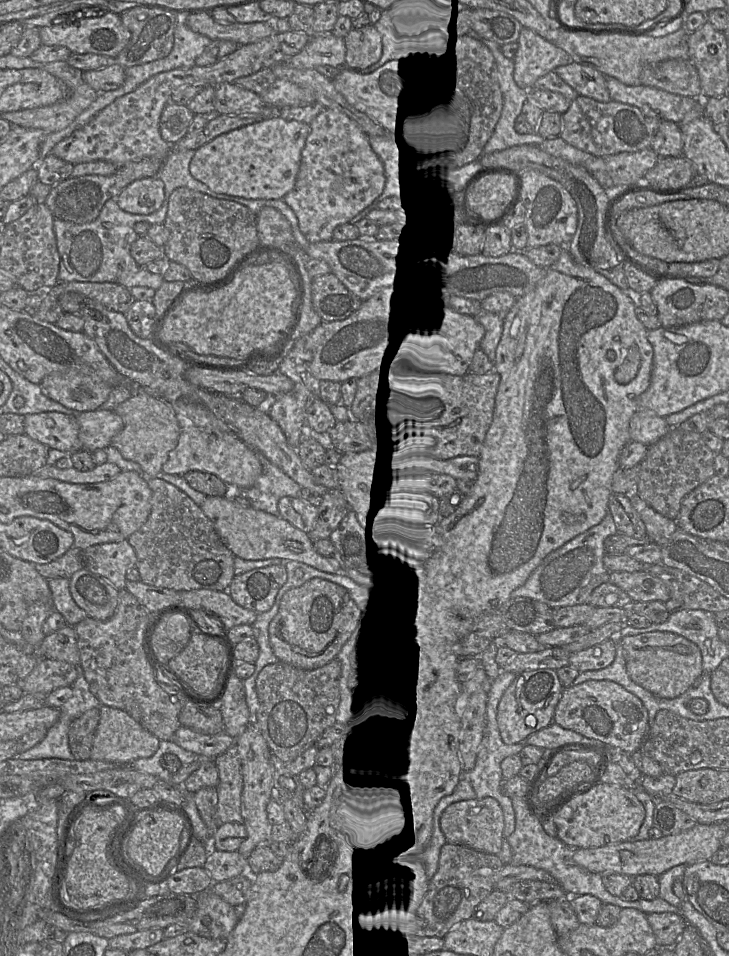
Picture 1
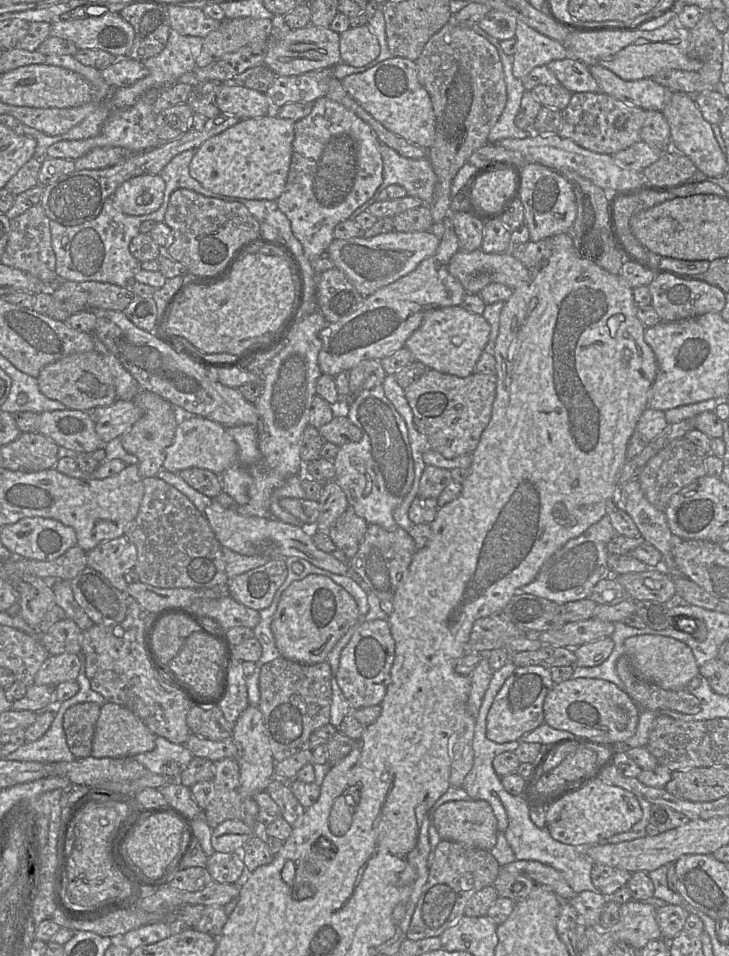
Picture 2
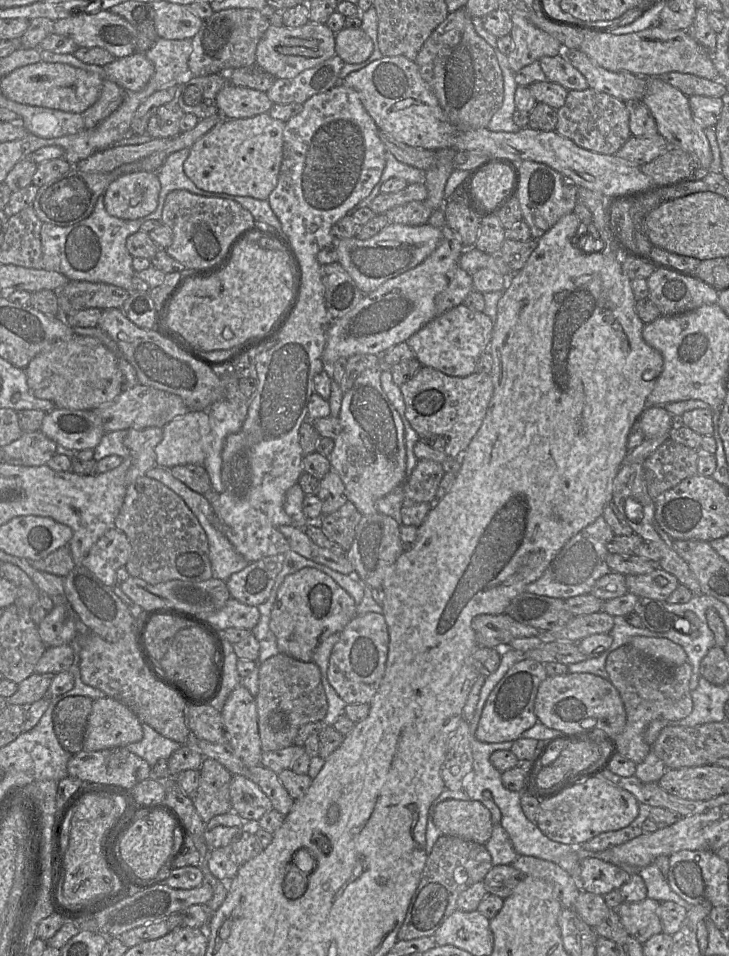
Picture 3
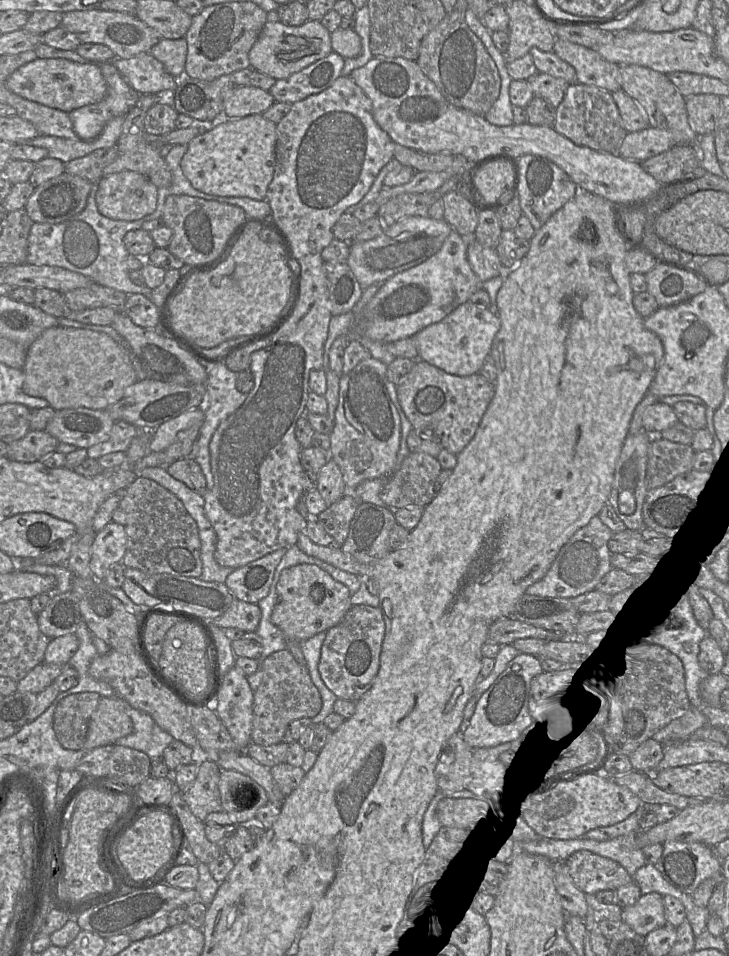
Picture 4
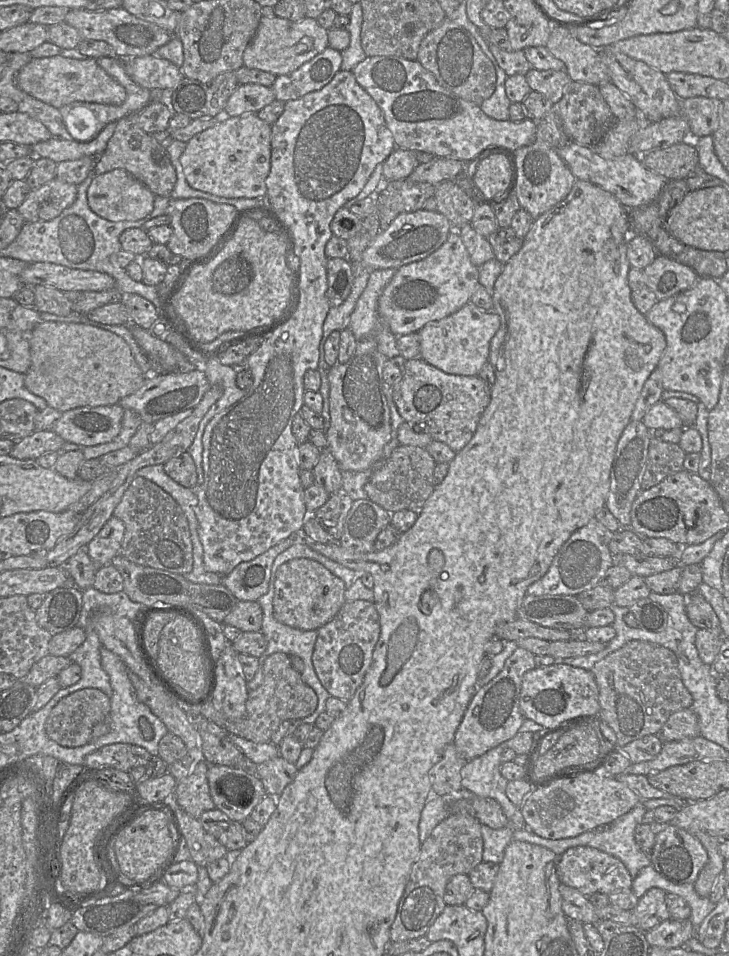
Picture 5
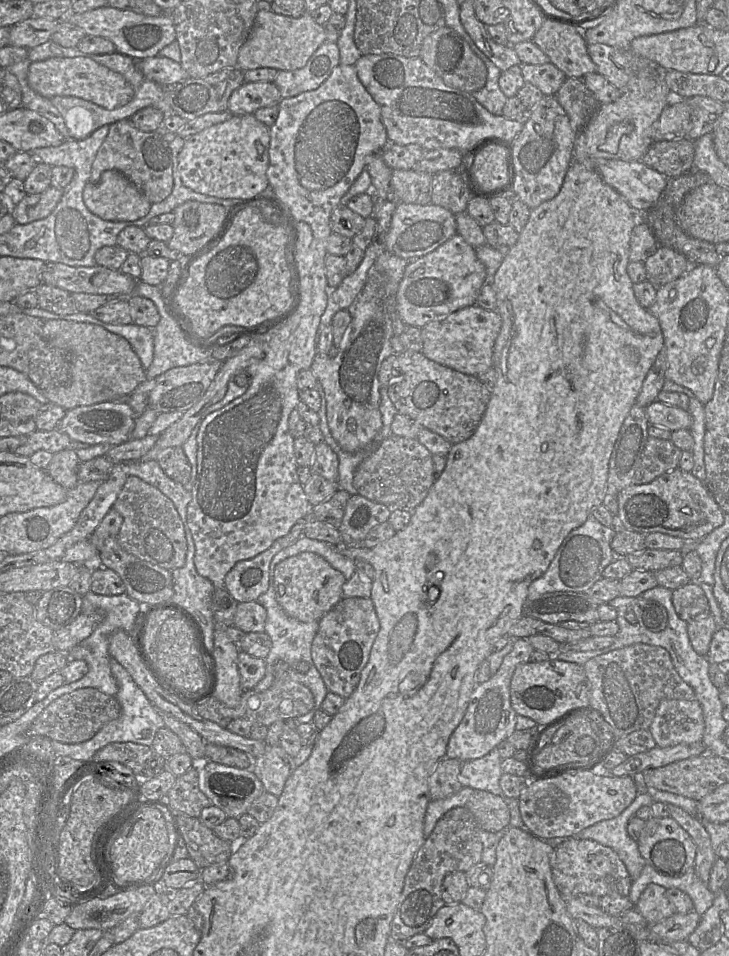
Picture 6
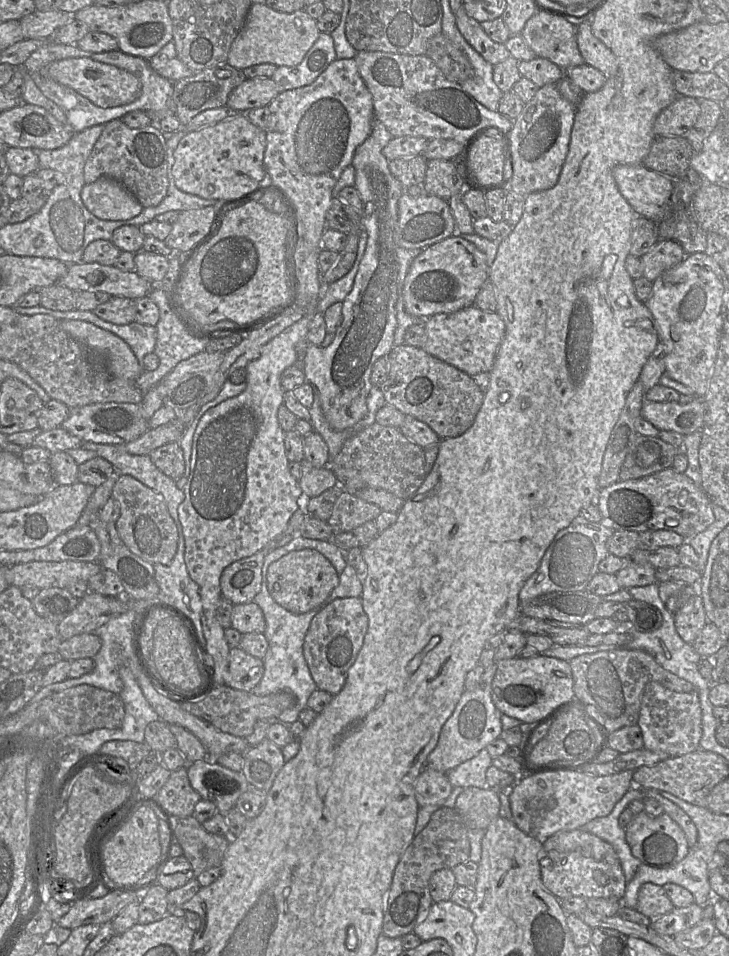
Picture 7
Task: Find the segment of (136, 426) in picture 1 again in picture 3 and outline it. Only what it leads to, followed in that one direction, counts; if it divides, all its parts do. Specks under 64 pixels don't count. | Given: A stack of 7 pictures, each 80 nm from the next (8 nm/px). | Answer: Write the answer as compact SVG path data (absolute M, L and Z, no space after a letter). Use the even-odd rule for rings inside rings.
M160 427L128 430L124 443L130 449L133 464L125 476L127 486L134 483L137 478L145 476L149 469L157 466L155 448L162 439L163 428Z

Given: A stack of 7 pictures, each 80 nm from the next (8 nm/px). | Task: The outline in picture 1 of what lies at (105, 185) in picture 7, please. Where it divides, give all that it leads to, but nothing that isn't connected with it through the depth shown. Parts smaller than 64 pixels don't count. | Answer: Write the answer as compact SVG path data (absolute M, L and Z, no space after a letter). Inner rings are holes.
M155 176L133 181L121 191L116 201L126 212L147 215L157 211L164 199L164 183Z

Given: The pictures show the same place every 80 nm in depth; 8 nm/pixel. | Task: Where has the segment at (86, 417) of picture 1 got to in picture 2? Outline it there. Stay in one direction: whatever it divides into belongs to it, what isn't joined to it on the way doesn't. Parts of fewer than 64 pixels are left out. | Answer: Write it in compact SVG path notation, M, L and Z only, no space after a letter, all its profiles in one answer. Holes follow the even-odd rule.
M116 400L110 406L90 408L84 412L94 422L103 444L121 437L142 417L142 410L132 400Z

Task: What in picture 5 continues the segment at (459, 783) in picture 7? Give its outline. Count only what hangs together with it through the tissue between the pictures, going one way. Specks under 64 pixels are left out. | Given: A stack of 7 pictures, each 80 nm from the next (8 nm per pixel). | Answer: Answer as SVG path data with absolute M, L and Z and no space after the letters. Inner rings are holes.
M503 742L499 746L487 751L485 754L467 761L461 770L461 784L463 788L471 791L475 796L496 800L507 817L510 827L511 819L519 808L507 797L506 786L509 781L502 776L500 771L501 755L506 749L508 749L506 742Z

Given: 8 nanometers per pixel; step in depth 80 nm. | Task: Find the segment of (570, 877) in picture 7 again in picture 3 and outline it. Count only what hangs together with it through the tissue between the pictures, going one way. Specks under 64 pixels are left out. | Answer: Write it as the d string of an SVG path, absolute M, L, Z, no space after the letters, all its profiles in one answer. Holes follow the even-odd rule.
M586 857L581 860L581 891L603 896L620 889L630 876L620 866L598 858Z

